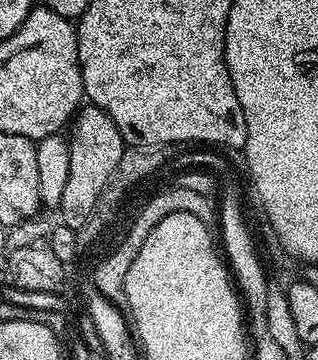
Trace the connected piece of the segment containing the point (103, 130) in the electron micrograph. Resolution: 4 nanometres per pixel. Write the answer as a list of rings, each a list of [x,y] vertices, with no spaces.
[[[90,103],[84,104],[75,114],[70,129],[69,180],[65,182],[65,192],[61,194],[57,213],[62,216],[62,224],[79,225],[90,212],[91,205],[107,189],[109,177],[121,159],[125,142],[121,131],[117,131],[117,123],[113,123],[113,119],[105,115],[105,111]]]

